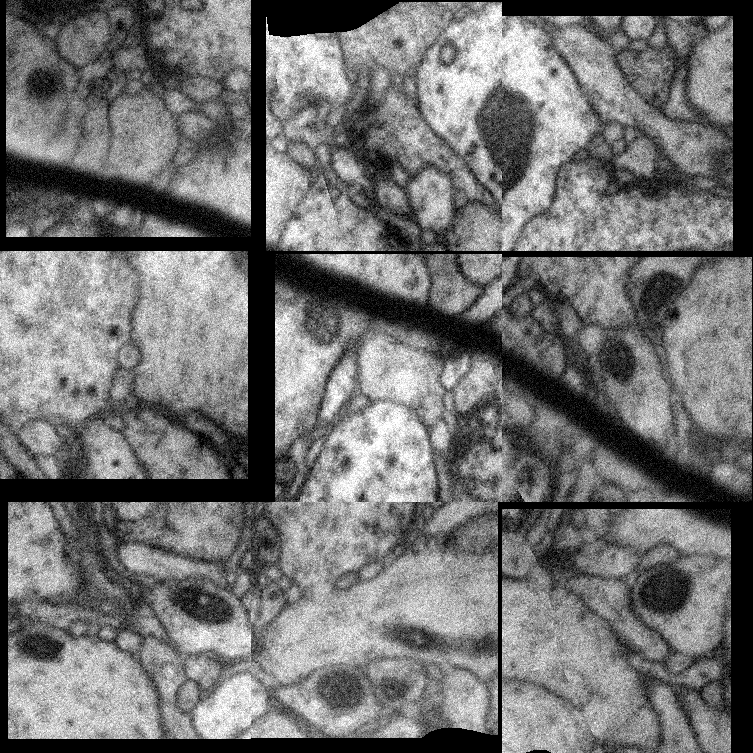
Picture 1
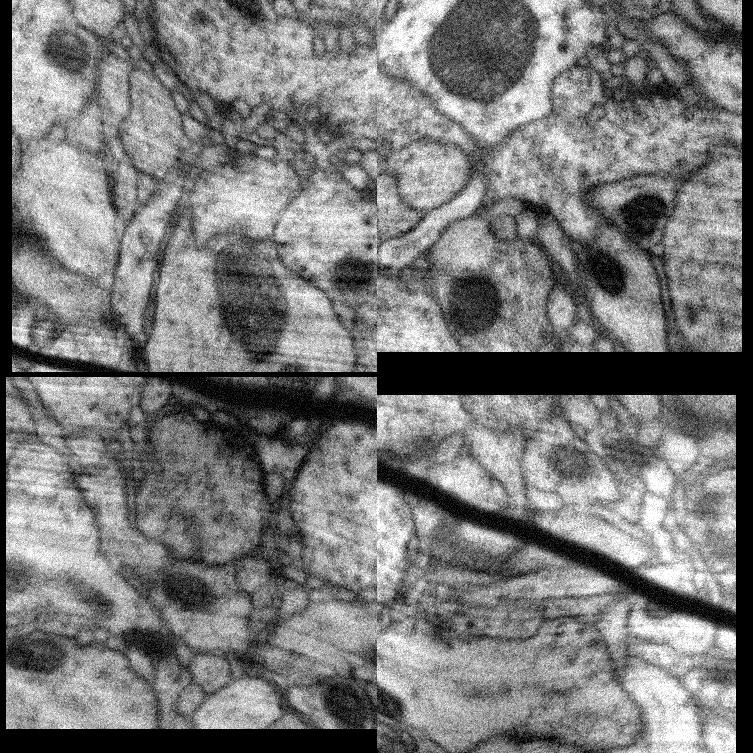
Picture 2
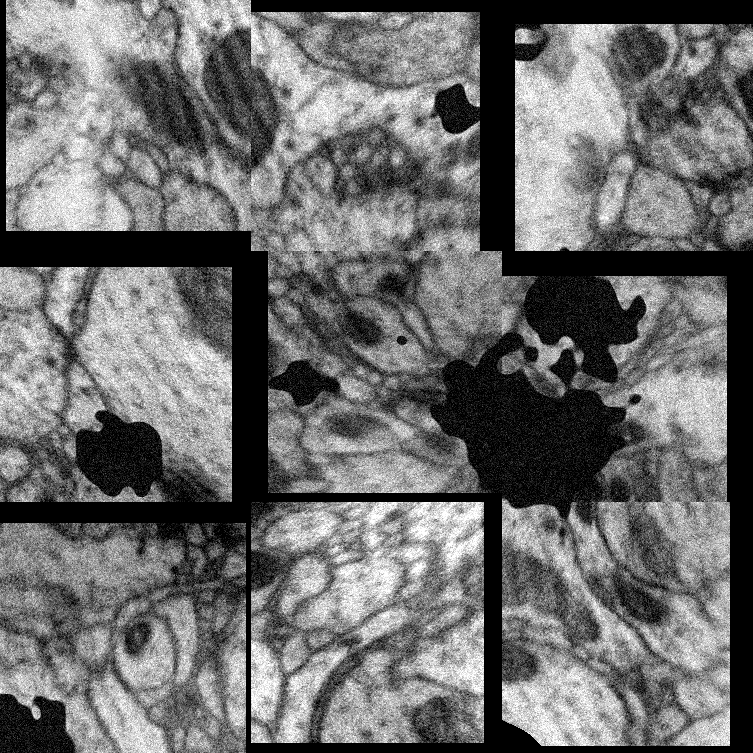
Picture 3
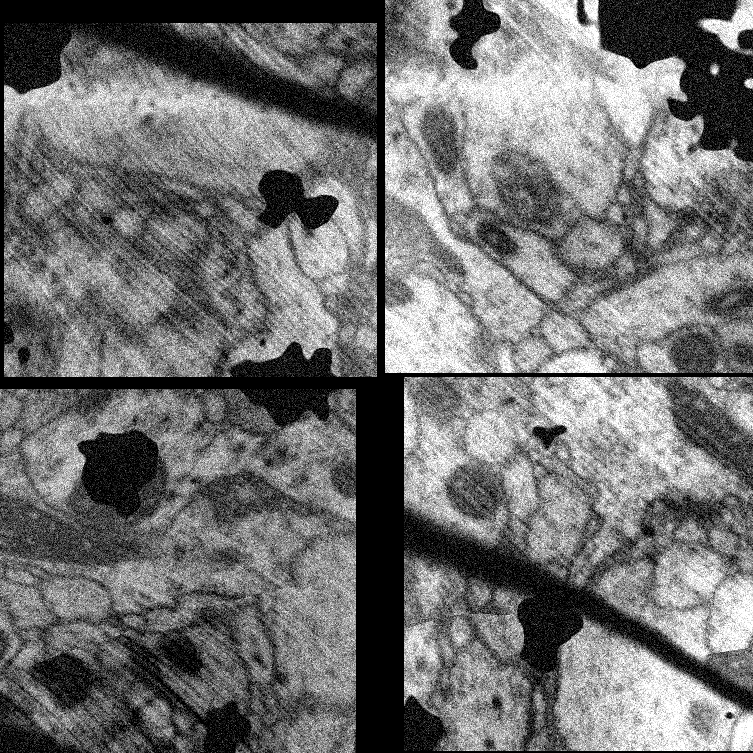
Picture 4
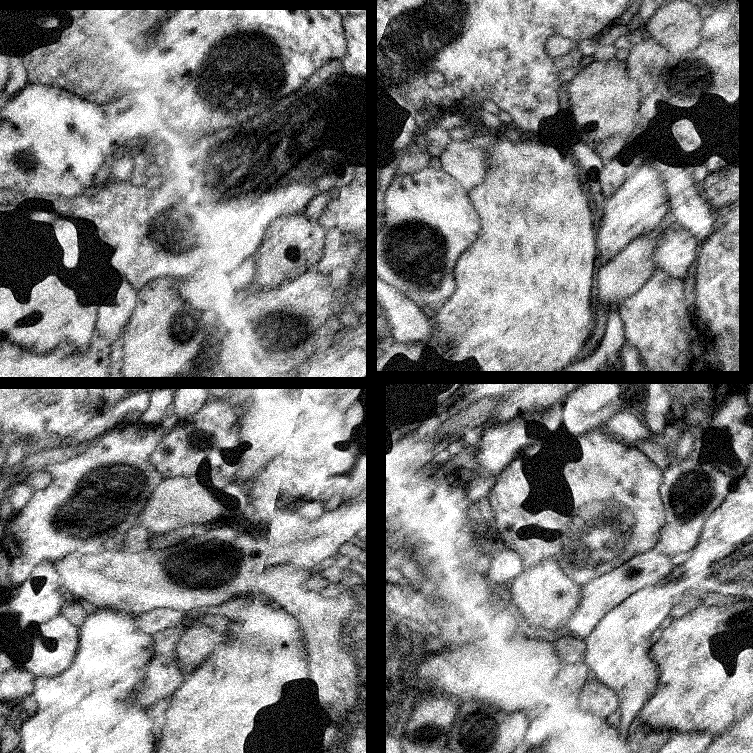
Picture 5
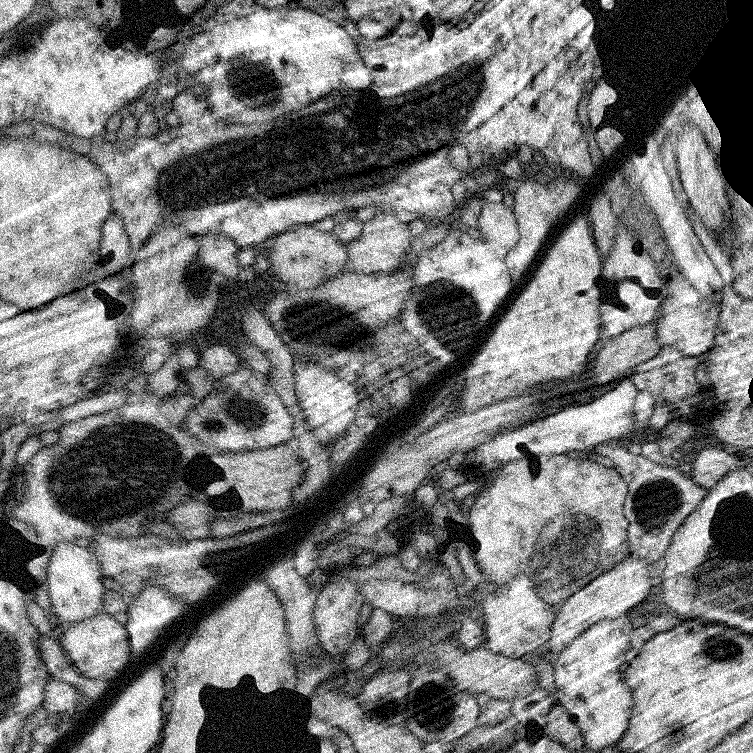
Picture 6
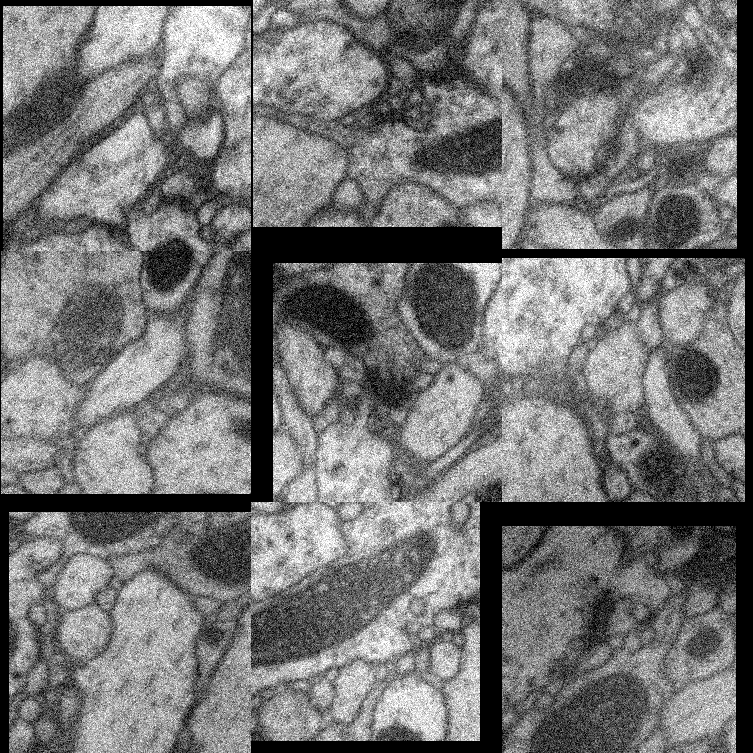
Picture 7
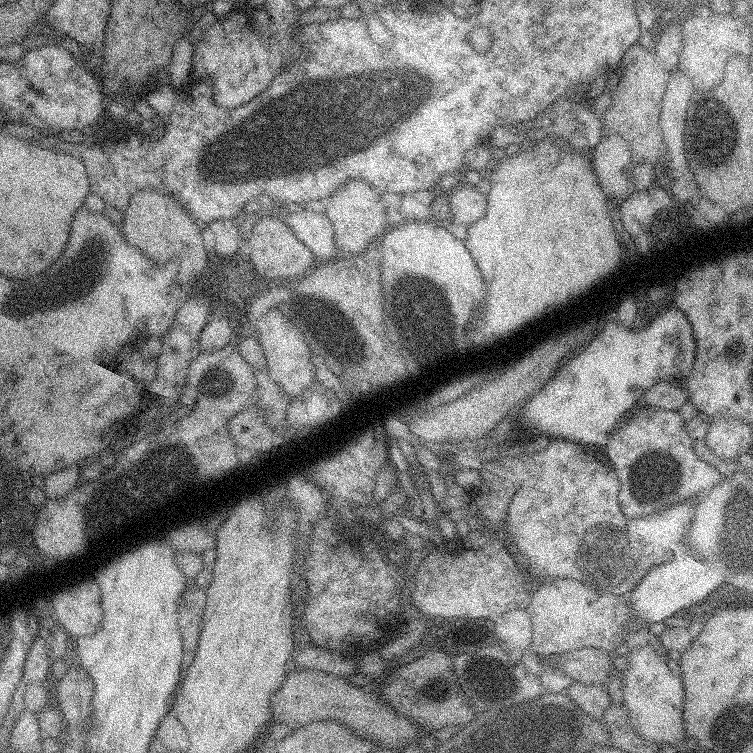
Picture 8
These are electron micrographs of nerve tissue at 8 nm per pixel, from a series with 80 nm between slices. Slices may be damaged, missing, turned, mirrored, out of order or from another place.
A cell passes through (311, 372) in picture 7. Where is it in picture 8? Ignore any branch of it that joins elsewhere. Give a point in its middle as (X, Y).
(285, 347)

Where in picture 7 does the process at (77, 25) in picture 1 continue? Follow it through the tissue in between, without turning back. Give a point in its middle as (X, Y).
(681, 311)

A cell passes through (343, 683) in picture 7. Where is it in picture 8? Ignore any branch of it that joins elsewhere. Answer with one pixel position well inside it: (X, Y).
(356, 213)

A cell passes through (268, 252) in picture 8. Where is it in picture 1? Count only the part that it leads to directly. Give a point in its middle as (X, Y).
(476, 242)

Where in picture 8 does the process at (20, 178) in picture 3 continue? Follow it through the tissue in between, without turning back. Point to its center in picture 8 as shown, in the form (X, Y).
(467, 204)

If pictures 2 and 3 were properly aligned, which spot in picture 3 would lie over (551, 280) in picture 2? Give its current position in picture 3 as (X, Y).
(331, 348)

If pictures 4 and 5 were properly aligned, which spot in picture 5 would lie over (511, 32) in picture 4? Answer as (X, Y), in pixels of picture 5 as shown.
(629, 398)

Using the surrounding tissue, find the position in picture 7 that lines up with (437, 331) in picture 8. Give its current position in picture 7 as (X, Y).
(463, 315)

